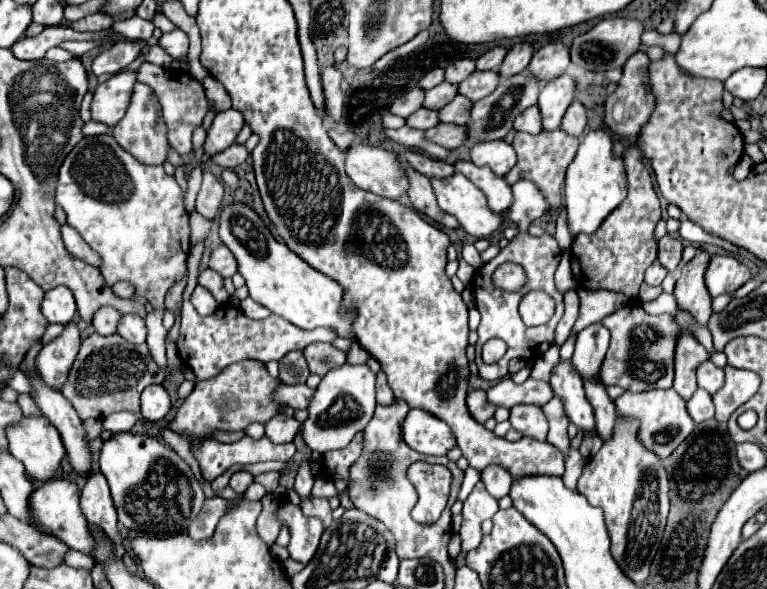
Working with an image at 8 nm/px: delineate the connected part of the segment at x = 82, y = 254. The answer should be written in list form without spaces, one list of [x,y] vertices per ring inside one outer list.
[[[70,224],[62,226],[62,240],[64,240],[64,244],[66,244],[70,254],[74,254],[76,258],[84,260],[86,264],[100,266],[100,256],[84,242],[84,238],[80,234],[76,234],[76,230],[72,230]]]

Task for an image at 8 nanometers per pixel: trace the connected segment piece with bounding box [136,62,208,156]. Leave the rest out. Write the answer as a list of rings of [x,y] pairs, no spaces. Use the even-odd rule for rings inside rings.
[[[144,62],[136,70],[136,74],[138,74],[138,82],[144,82],[154,90],[154,94],[156,94],[160,106],[162,106],[162,118],[164,118],[166,128],[168,128],[170,146],[180,156],[190,154],[192,152],[192,132],[198,124],[202,124],[202,118],[208,110],[208,100],[206,100],[204,88],[188,72],[162,68],[162,66],[156,66],[152,62]]]

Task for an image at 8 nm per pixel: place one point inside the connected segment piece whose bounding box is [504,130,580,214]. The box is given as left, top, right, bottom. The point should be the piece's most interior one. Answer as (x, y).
(542, 159)

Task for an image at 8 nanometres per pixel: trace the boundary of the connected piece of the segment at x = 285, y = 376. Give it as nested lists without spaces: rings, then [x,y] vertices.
[[[288,352],[280,360],[280,380],[284,384],[306,382],[308,374],[310,374],[310,370],[308,370],[308,364],[306,364],[302,352]]]

